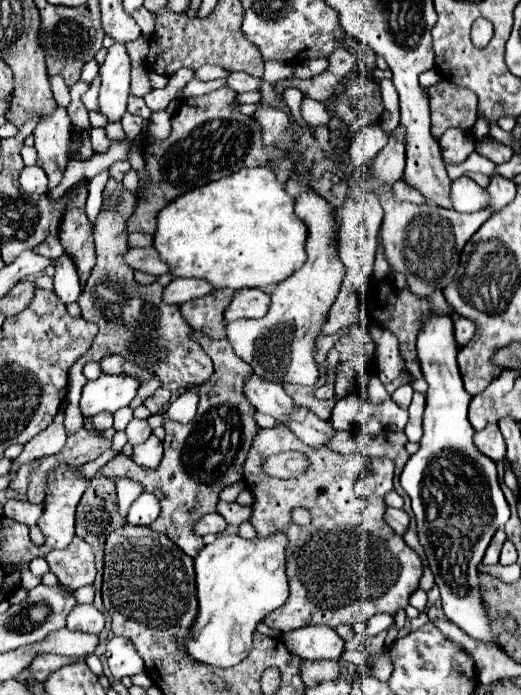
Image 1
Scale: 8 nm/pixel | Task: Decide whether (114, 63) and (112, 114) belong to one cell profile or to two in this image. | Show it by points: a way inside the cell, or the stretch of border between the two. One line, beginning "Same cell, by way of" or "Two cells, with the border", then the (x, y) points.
Same cell, by way of (112, 89)

